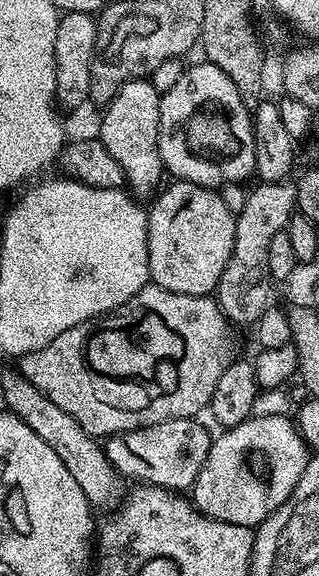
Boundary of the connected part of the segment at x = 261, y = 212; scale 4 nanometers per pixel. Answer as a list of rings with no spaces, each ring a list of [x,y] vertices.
[[[269,182],[256,187],[255,191],[248,193],[244,207],[235,214],[233,252],[229,256],[229,264],[225,264],[225,272],[221,272],[217,287],[219,307],[231,324],[254,324],[272,301],[273,279],[269,272],[269,243],[273,236],[286,231],[291,215],[296,213],[294,185]]]

